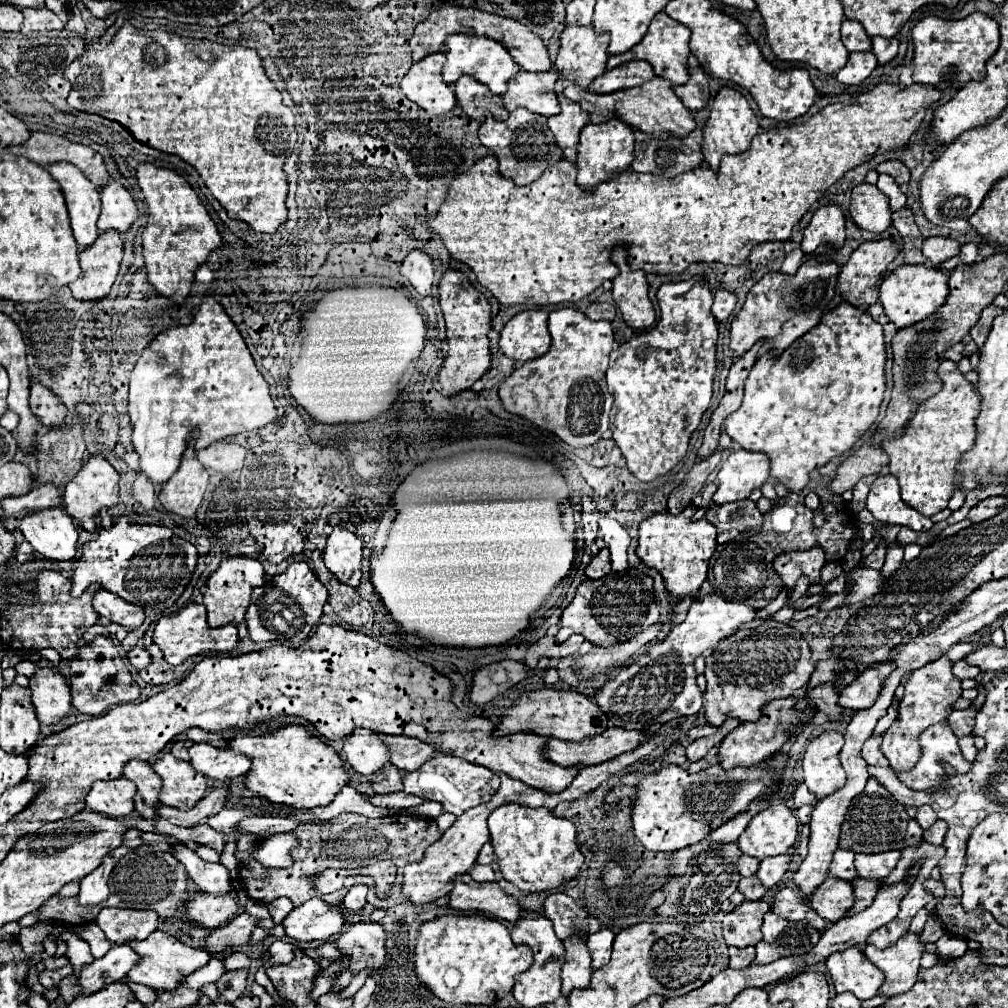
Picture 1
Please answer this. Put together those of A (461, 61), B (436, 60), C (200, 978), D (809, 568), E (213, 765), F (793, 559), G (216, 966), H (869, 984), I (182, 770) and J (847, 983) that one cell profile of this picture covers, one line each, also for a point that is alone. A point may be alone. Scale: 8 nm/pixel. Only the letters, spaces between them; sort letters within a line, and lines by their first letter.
A
B
C G
D F
E
H J
I

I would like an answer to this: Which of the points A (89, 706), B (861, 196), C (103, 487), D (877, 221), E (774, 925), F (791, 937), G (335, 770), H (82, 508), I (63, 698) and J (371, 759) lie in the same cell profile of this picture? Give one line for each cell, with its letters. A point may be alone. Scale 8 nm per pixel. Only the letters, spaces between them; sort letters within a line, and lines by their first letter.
A
B D
C H
E
F
G
I
J

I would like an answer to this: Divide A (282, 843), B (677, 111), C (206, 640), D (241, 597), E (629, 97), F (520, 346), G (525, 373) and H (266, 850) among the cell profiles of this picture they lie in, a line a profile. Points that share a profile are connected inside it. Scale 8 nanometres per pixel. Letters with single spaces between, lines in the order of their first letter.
A H
B E
C
D
F
G

